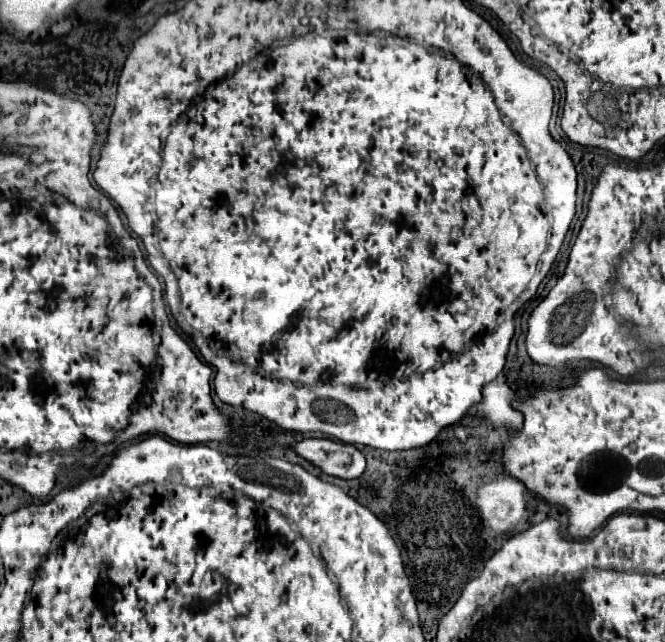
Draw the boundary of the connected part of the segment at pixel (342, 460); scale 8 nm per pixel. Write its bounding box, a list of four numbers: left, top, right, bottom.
[290,438,366,480]

